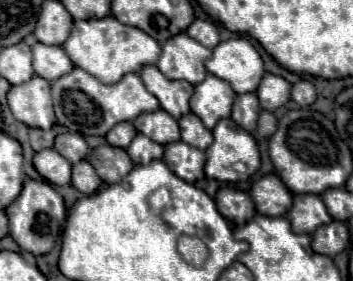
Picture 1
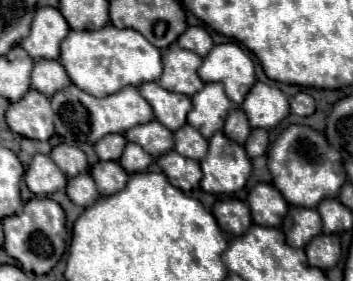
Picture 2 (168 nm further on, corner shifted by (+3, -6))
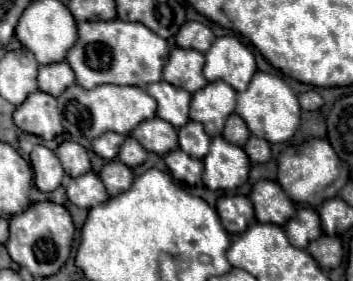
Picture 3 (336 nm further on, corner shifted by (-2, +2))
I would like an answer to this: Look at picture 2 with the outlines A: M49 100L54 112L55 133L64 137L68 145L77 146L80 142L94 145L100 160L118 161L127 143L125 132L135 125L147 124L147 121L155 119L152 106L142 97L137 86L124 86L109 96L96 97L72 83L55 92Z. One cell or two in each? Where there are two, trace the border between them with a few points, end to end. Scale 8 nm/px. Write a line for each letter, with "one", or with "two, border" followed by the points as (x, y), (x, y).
A: two, border (124, 135), (116, 132), (108, 133), (93, 144)

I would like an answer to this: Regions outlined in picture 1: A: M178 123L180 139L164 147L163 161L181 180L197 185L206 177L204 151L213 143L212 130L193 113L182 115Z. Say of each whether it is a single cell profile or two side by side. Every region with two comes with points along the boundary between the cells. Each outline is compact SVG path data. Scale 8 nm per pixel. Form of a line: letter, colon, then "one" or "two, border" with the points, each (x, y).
A: two, border (179, 139), (191, 145), (203, 151)

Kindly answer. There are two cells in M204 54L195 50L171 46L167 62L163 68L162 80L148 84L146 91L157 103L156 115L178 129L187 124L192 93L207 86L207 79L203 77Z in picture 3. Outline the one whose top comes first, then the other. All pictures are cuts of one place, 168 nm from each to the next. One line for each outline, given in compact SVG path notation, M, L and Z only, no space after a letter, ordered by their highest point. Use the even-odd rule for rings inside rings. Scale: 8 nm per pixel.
M173 45L163 68L162 79L189 93L195 93L207 86L207 79L203 77L203 67L203 53Z
M166 80L148 84L146 91L157 103L156 115L178 129L187 124L192 93Z

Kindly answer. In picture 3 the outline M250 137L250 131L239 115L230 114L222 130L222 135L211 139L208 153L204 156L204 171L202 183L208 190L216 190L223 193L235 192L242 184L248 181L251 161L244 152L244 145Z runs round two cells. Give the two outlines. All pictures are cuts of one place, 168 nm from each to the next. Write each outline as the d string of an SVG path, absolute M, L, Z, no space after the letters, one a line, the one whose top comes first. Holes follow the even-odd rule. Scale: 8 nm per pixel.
M230 114L223 127L222 135L223 139L230 141L231 144L244 147L250 137L250 131L248 131L243 118L239 115Z
M223 135L212 137L203 164L202 183L208 190L223 193L235 192L248 181L252 167L244 147L231 144L223 139Z

